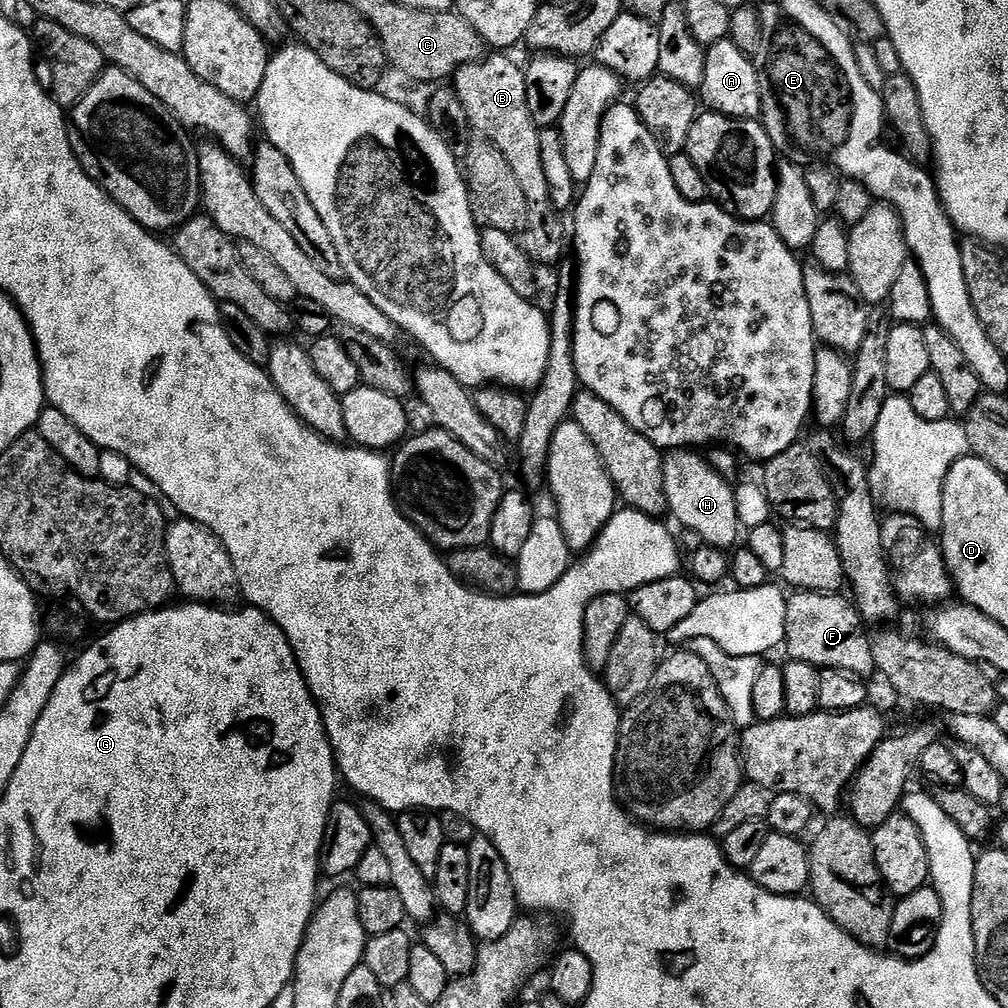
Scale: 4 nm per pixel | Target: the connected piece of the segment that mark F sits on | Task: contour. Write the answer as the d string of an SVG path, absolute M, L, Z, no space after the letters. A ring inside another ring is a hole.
M793 591L787 597L786 606L786 634L784 635L784 648L788 650L791 660L804 661L817 668L832 668L846 670L854 673L861 679L869 679L875 675L876 663L873 660L872 644L868 634L864 634L861 628L861 618L856 610L856 605L851 599L843 600L843 595L830 592L802 592Z

